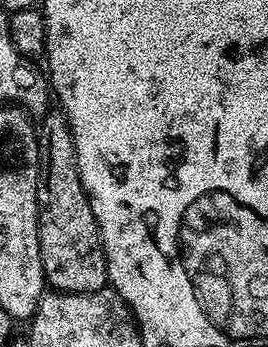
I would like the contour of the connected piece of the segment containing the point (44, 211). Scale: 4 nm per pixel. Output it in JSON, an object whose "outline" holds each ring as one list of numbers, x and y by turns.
{"outline":[[50,111,45,114,39,125,37,143,43,147,43,168,41,180,37,183,37,223,41,226,39,247,48,288,59,293,94,293,104,289,109,276,107,275,103,243,97,219,91,211,89,197,85,194,85,188,79,179,75,143,64,113]]}

